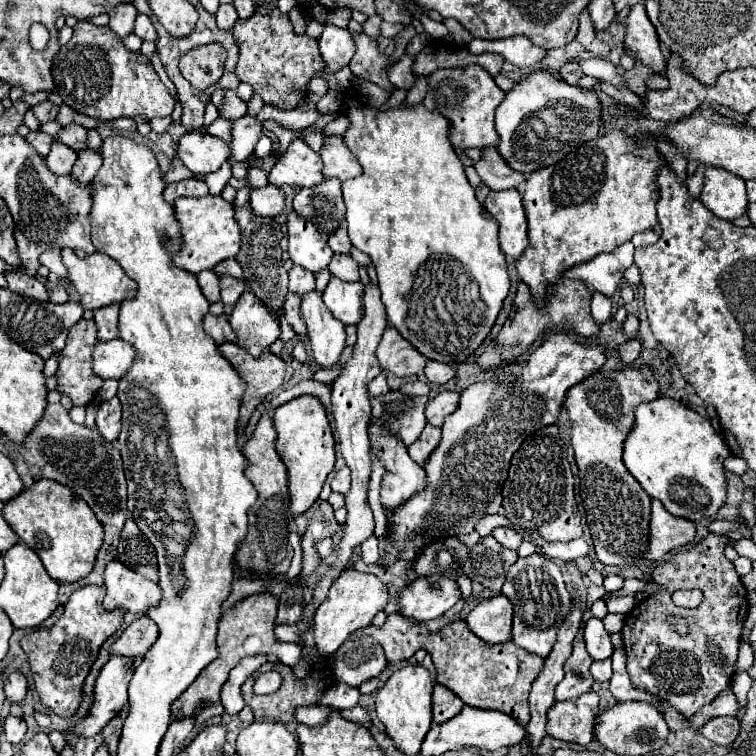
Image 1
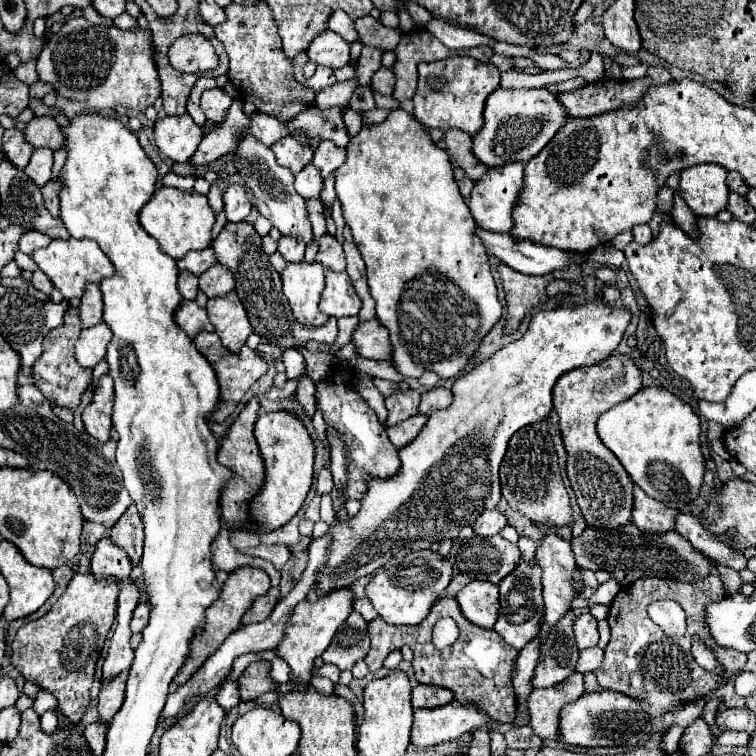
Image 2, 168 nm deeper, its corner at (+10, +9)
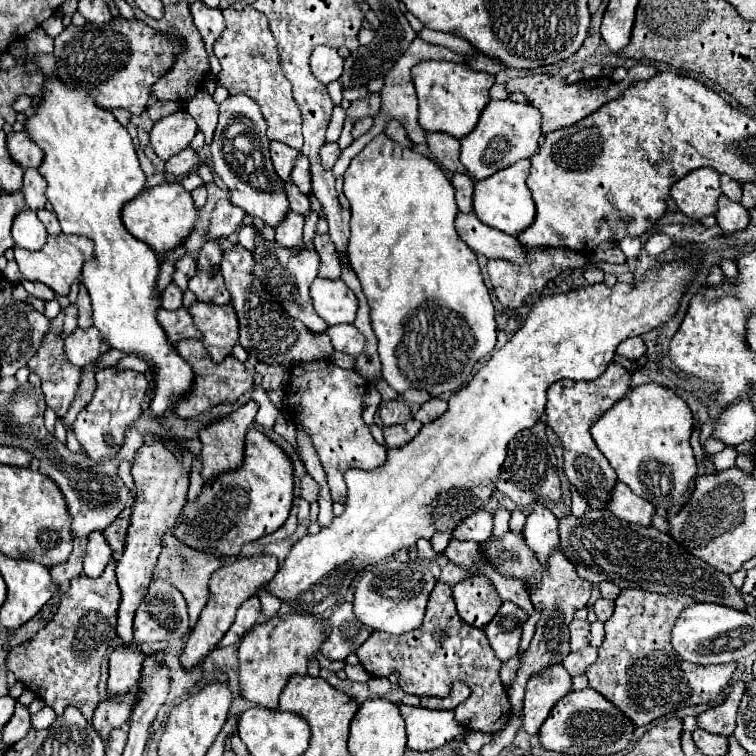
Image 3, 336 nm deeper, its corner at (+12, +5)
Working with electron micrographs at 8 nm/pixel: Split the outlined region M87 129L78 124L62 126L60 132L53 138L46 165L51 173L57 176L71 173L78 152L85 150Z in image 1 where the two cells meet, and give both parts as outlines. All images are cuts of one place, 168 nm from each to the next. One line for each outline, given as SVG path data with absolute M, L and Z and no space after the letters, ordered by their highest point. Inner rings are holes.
M78 124L62 126L60 132L53 138L53 142L63 143L69 149L80 152L85 150L87 129Z
M53 142L48 156L45 158L45 162L51 173L55 173L57 176L63 176L71 173L77 157L77 151L69 149L63 143Z

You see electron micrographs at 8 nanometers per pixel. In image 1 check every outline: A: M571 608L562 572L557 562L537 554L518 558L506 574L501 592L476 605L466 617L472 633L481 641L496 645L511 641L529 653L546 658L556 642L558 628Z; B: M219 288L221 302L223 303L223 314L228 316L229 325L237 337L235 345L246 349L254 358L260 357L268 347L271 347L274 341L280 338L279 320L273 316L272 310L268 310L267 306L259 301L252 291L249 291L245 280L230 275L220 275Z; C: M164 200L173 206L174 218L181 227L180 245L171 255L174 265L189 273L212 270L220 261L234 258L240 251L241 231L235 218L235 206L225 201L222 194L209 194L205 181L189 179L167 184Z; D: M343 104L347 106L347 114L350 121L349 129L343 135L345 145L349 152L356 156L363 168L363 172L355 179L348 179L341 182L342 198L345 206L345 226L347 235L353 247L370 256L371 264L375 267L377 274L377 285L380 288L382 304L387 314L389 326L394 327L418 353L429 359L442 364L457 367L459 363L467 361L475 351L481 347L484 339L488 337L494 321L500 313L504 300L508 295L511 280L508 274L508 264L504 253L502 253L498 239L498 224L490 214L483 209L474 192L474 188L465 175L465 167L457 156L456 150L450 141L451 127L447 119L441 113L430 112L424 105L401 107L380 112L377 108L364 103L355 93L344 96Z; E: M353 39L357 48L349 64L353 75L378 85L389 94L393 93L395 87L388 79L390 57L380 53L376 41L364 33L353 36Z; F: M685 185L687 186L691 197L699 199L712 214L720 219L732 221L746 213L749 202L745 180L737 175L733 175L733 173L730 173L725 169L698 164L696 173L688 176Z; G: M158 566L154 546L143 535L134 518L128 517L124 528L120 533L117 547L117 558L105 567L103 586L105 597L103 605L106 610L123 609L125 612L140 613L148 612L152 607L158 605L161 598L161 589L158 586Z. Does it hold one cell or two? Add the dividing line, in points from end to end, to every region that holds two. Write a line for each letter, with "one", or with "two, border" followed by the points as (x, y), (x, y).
A: two, border (500, 592), (512, 605), (511, 639)
B: two, border (247, 289), (237, 299), (229, 316)
C: two, border (208, 194), (199, 197), (182, 196), (173, 205)
D: one
E: one
F: two, border (705, 166), (702, 182), (699, 198)
G: two, border (117, 557), (130, 568), (146, 576), (156, 584)

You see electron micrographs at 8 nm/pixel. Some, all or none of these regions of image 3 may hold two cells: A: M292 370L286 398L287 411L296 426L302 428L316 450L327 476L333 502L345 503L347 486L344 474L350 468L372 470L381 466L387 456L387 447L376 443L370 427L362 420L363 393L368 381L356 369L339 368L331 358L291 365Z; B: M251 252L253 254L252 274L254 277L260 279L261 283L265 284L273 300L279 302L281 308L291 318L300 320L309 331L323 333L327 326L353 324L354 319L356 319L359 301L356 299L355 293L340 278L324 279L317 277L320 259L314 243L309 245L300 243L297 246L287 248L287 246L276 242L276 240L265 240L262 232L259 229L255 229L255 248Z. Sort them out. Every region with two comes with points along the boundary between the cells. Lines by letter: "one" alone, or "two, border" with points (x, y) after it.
A: one
B: two, border (316, 276), (310, 285), (309, 295), (313, 309), (327, 325)

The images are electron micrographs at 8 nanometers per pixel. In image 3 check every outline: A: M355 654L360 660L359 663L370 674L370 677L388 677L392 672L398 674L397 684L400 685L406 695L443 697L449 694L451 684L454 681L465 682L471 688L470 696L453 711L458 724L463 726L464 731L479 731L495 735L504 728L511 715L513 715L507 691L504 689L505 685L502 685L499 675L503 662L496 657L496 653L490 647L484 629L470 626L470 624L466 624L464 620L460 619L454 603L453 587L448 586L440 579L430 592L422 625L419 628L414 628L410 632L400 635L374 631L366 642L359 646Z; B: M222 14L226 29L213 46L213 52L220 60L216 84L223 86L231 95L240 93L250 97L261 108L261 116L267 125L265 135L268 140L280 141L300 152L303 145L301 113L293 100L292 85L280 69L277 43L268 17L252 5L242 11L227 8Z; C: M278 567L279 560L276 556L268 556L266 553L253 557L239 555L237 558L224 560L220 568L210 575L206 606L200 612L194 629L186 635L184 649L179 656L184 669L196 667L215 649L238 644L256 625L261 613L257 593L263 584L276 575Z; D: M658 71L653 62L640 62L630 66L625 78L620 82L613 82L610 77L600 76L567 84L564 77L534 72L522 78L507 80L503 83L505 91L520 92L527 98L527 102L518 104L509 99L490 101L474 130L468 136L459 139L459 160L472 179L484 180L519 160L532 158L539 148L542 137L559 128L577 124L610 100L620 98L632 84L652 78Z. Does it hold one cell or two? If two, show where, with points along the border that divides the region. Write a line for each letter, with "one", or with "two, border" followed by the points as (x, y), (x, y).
A: one
B: one
C: two, border (256, 595), (248, 597), (237, 608), (231, 624), (217, 643), (217, 648)
D: two, border (527, 100), (540, 114), (540, 131), (543, 136)

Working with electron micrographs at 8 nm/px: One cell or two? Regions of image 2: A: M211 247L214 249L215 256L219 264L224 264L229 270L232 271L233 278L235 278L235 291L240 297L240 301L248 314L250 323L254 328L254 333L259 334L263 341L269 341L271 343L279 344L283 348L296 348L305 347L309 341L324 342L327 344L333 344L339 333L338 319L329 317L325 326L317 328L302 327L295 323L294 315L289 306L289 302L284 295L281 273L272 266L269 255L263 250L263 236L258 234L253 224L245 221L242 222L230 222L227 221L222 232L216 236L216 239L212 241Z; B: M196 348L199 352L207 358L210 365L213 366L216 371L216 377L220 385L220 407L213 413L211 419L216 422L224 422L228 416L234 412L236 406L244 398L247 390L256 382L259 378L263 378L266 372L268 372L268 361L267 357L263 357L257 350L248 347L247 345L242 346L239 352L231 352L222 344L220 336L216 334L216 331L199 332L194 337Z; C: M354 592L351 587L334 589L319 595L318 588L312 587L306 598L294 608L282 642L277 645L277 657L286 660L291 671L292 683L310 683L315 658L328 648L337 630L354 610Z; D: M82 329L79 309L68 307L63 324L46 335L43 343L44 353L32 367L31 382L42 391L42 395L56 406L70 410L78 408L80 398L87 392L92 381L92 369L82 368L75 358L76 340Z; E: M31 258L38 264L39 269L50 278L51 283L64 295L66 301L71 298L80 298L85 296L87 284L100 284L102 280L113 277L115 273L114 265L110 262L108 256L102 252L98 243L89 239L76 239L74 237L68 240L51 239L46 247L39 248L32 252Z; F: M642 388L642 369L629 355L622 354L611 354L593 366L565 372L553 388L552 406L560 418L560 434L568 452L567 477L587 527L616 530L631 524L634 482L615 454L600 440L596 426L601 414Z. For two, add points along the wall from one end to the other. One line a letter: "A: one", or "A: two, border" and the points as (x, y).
A: one
B: one
C: one
D: one
E: one
F: one

